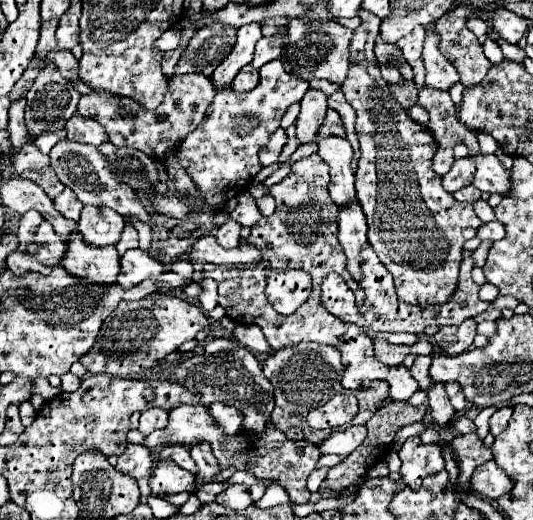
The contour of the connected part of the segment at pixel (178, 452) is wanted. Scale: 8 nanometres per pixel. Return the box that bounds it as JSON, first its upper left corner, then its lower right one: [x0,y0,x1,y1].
[159,444,197,474]

